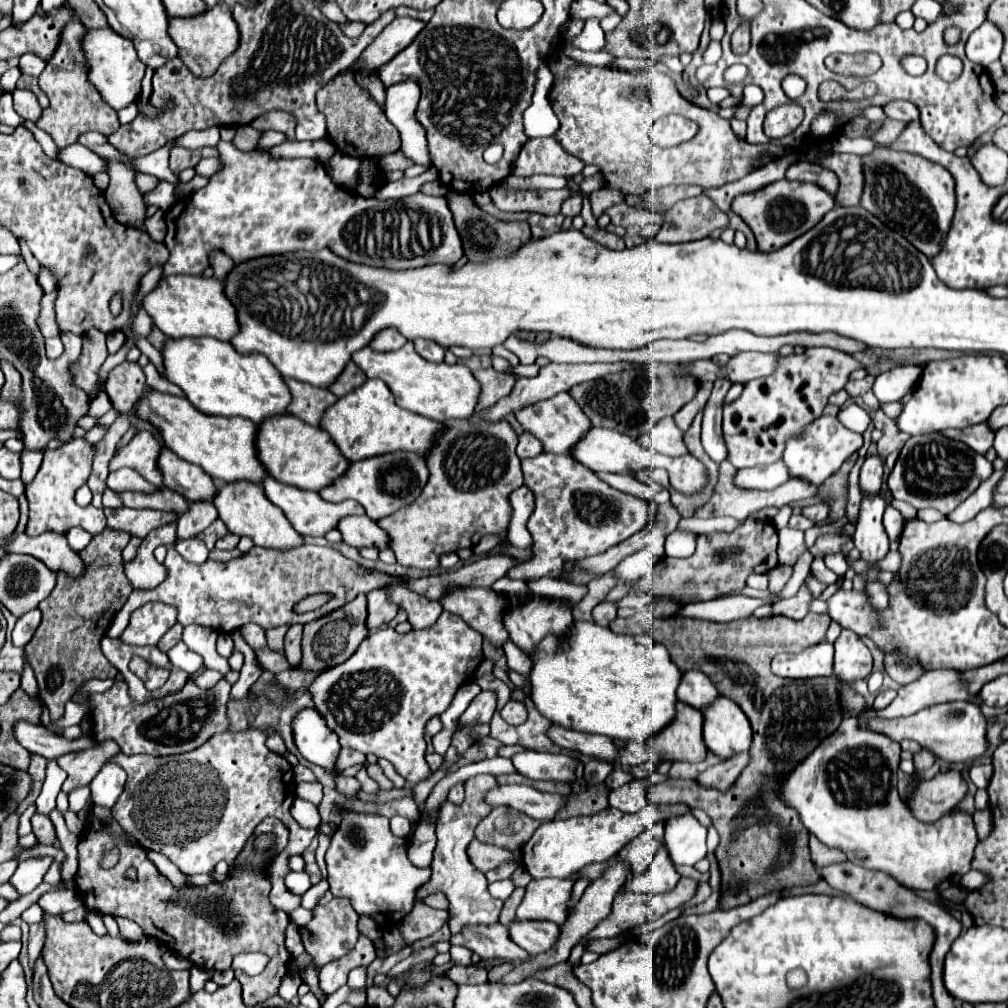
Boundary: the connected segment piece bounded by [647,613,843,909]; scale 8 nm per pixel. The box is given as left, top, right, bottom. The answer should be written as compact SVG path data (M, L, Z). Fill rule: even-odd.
M809 613L805 619L795 621L789 617L745 617L749 621L729 621L729 623L715 623L715 621L703 621L703 619L691 619L691 617L667 617L667 619L657 619L653 625L653 637L661 645L669 649L671 661L683 671L687 669L697 669L703 671L717 691L729 699L733 699L743 713L749 717L751 727L753 727L753 743L751 743L751 765L743 769L739 779L725 791L709 789L699 785L697 781L689 779L667 779L663 783L651 785L647 789L647 803L687 803L689 807L699 807L703 809L715 829L719 831L719 845L715 849L715 857L719 863L721 871L721 899L719 899L719 909L731 909L745 905L773 889L785 889L785 887L795 887L795 885L813 885L819 881L817 869L811 865L809 857L809 833L799 825L799 817L795 817L793 809L787 809L775 793L767 787L765 777L771 775L775 779L785 777L791 773L823 737L831 735L839 723L843 721L843 711L839 705L837 697L837 679L835 677L819 677L819 679L781 679L775 677L769 669L771 659L781 653L781 651L791 651L791 645L815 645L825 639L825 631L831 623L829 615L817 615Z

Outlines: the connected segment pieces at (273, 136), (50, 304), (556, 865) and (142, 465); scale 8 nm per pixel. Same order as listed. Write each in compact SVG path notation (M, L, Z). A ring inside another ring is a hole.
M267 131L263 137L261 137L261 143L259 147L271 147L271 145L277 145L277 143L285 143L287 137L283 133L275 133L275 131Z
M54 290L50 293L45 293L41 300L41 313L39 313L39 329L41 335L47 337L57 337L59 329L57 329L57 321L55 321L55 299L57 298L57 291Z
M649 805L649 815L647 813L627 815L621 813L619 809L607 807L597 815L589 815L589 817L581 815L581 817L549 821L543 823L533 833L533 837L521 847L521 861L533 879L543 879L543 877L567 879L579 873L585 865L609 861L649 825L651 825L651 805Z
M143 431L135 435L127 447L121 447L117 455L109 461L109 471L117 471L121 467L129 467L137 471L143 479L147 479L153 485L159 485L159 471L155 469L155 457L159 457L159 443L149 431Z

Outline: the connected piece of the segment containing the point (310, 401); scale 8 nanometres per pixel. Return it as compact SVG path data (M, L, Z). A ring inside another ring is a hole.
M287 377L285 383L291 391L287 413L303 419L309 425L319 425L323 411L337 401L337 397L329 389L315 389L313 385L303 385L301 381L295 381L291 377Z

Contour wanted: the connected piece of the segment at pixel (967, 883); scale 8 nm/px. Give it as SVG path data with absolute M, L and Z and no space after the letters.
M967 871L963 877L961 877L961 885L969 891L975 891L979 889L981 885L987 883L987 877L981 873L981 871Z

